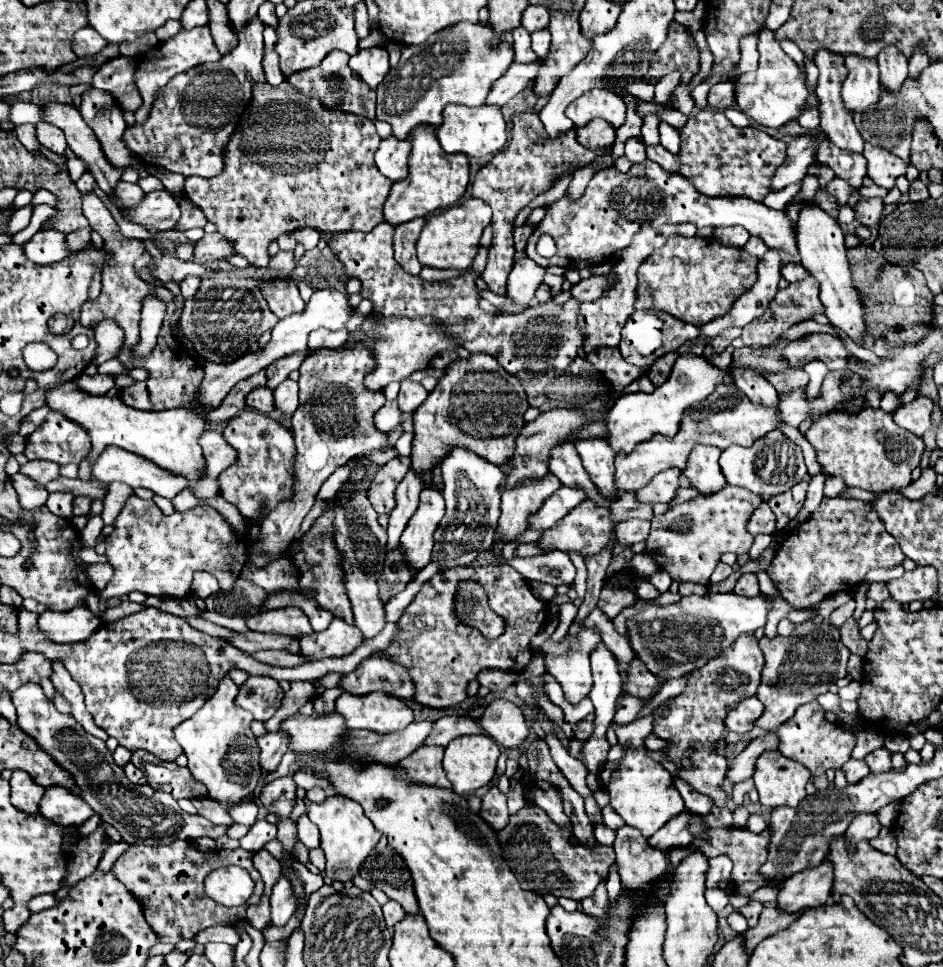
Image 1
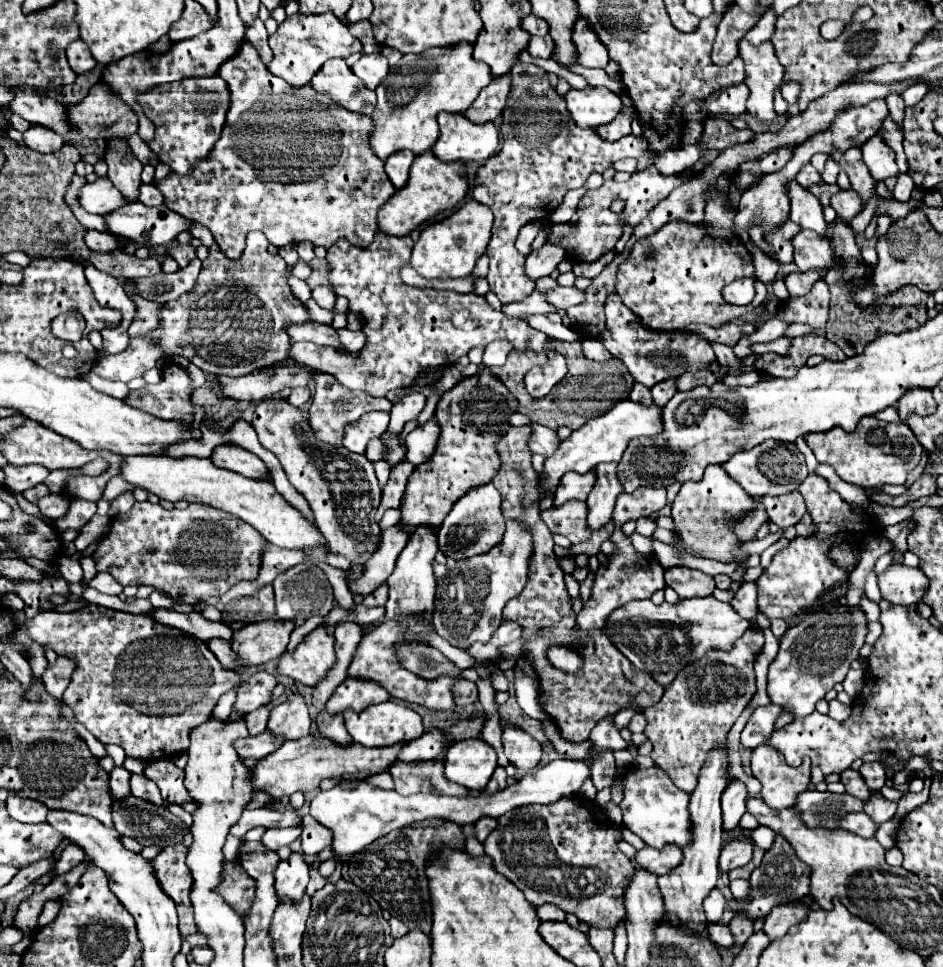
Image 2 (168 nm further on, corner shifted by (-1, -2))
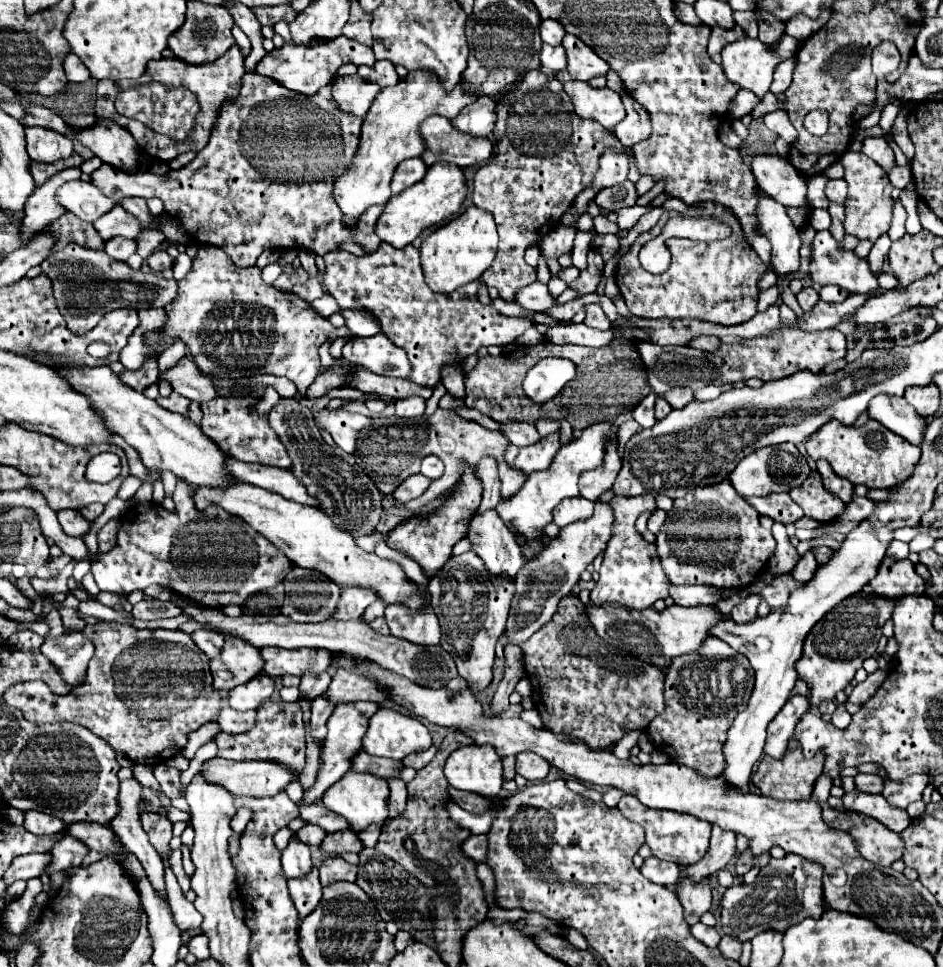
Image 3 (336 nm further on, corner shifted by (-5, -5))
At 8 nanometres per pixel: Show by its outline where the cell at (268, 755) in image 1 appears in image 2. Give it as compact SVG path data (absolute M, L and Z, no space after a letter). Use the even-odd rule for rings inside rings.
M293 693L291 699L275 705L271 709L269 729L273 729L273 733L285 733L285 739L307 737L309 727L311 727L309 711L299 693Z

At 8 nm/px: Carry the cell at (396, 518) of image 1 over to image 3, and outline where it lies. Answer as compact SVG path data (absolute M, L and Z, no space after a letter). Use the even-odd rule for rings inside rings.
M343 588L341 598L337 602L337 610L333 612L333 618L335 620L357 620L375 598L377 594L367 588Z

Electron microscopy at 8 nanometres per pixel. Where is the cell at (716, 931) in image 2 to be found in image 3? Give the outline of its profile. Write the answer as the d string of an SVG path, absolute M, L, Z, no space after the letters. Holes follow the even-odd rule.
M701 922L691 926L691 934L693 934L699 942L703 942L705 946L709 946L709 948L717 948L717 944L719 944L719 940L721 940L721 936L719 936L719 932L717 932L715 926L705 926L705 924L701 924Z

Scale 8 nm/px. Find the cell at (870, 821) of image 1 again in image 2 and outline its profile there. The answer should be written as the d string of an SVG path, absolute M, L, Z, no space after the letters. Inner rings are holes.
M873 793L871 799L863 805L863 811L865 811L873 821L877 821L877 823L881 825L881 823L889 821L889 819L895 815L897 803L885 799L881 793Z

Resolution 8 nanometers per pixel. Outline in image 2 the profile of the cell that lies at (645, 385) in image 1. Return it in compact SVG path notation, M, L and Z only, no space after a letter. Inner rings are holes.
M635 383L633 389L631 389L631 397L629 399L635 401L635 403L641 403L641 405L651 405L651 391L645 385Z

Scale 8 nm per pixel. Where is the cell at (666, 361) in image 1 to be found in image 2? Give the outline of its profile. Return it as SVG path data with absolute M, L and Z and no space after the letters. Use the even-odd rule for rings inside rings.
M667 379L667 381L661 381L657 387L651 387L651 393L653 393L653 403L657 407L663 407L673 395L675 395L675 379Z

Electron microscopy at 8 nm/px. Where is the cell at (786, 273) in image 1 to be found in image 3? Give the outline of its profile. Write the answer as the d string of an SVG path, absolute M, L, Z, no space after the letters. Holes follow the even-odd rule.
M805 286L805 288L797 294L797 300L799 300L799 304L801 304L803 310L811 310L813 304L819 300L819 292L817 292L815 288L811 288L811 286Z

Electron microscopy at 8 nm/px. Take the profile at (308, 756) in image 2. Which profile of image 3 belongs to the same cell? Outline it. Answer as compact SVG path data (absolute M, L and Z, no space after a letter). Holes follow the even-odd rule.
M211 758L203 764L203 776L209 782L221 784L233 796L253 796L253 798L267 798L283 792L297 776L289 772L289 768L281 768L281 764L273 764L273 760L249 760L249 762L233 762L225 758Z

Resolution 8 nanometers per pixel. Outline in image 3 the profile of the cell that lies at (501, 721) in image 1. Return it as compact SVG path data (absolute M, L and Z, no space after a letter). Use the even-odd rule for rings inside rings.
M521 752L521 754L515 756L515 760L517 760L517 764L515 764L517 774L527 778L529 782L543 780L549 772L549 766L551 766L547 760L543 760L535 752Z

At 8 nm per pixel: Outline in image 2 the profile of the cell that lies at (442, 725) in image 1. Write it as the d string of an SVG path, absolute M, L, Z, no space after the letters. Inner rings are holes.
M427 731L423 737L419 737L417 741L411 741L409 745L405 745L405 749L399 751L399 761L431 761L433 757L437 757L437 753L441 753L441 745L445 745L445 735L443 731Z

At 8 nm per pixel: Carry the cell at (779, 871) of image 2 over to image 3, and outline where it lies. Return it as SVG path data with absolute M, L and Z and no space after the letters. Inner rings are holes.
M773 858L765 868L761 868L755 884L751 886L739 884L727 888L721 900L723 932L745 942L755 938L759 932L767 928L775 928L783 932L805 918L819 918L825 912L823 888L821 888L823 870L803 870L801 866L811 868L811 864L807 862L791 864L785 858L783 860ZM793 866L799 866L799 870L793 870Z

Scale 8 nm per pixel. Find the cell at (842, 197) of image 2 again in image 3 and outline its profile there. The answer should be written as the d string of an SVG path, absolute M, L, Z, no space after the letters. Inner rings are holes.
M829 180L827 188L825 188L825 194L831 202L837 202L837 204L845 204L845 196L847 196L847 184L845 180Z

